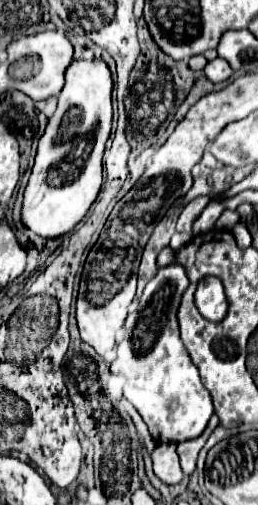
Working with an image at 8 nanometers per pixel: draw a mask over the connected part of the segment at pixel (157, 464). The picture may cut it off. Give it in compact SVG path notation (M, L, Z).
M158 443L152 451L154 461L154 473L168 485L176 485L182 479L182 469L176 453L174 443Z

